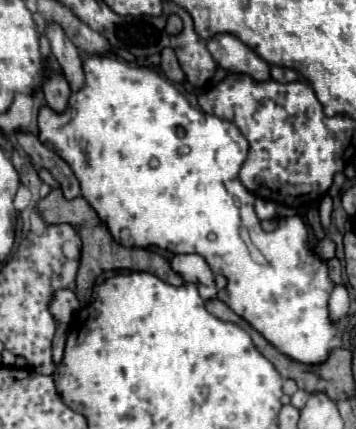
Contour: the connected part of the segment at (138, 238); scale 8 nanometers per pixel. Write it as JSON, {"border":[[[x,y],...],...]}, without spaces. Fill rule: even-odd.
{"border":[[[94,55],[84,61],[84,87],[72,91],[64,115],[52,115],[48,107],[40,107],[40,131],[48,133],[64,127],[76,133],[94,173],[82,181],[81,193],[86,197],[86,191],[90,191],[92,209],[108,225],[120,245],[156,245],[170,253],[202,255],[212,271],[216,267],[228,279],[218,299],[260,331],[268,343],[304,365],[324,363],[324,359],[328,359],[332,337],[336,337],[338,331],[338,321],[332,321],[328,311],[328,299],[334,289],[328,265],[308,247],[308,229],[298,215],[282,217],[272,233],[260,227],[260,219],[252,207],[252,193],[238,179],[240,167],[248,157],[248,141],[234,123],[194,109],[168,79],[148,66],[134,65],[116,56]],[[184,145],[190,147],[186,155],[180,153]],[[152,157],[160,161],[156,169],[148,165]],[[240,227],[246,227],[248,239],[240,237]]]}

